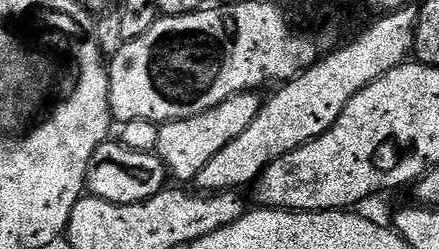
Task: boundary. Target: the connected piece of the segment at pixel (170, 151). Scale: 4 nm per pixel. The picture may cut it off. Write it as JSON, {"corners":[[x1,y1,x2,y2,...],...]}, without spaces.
{"corners":[[250,91,240,93,215,107,211,111,203,111,191,119,179,119,178,121,166,121,159,128,159,143,156,147,156,154,165,162,166,169,174,178,181,181,196,182,199,171,231,143,231,139,239,139,247,127,251,127,251,119,259,115,263,101,256,92]]}

